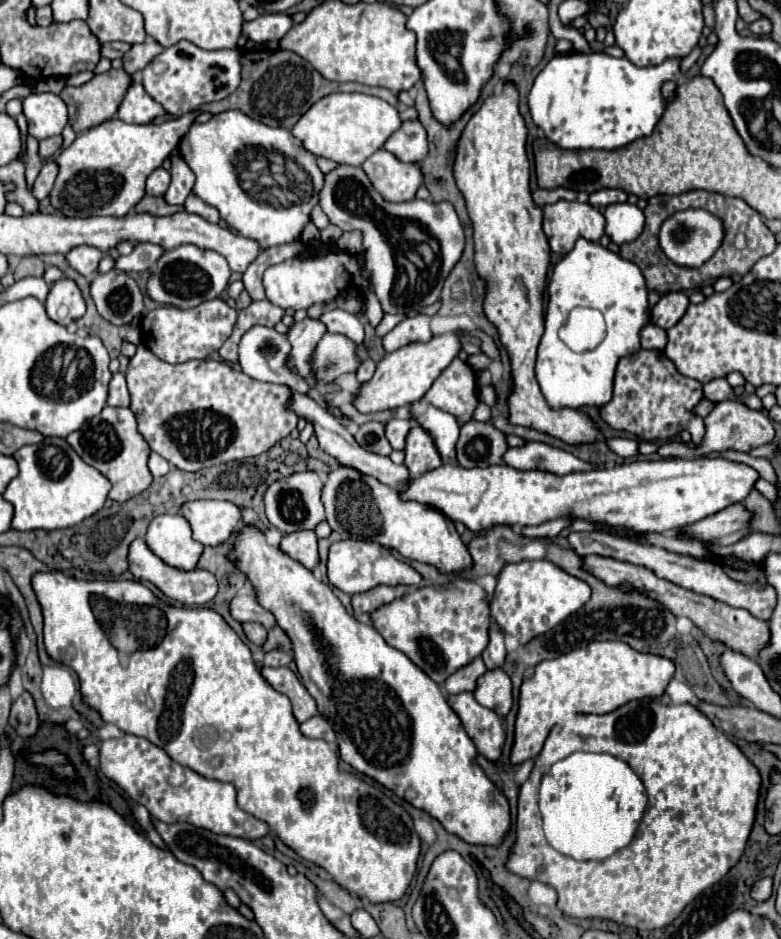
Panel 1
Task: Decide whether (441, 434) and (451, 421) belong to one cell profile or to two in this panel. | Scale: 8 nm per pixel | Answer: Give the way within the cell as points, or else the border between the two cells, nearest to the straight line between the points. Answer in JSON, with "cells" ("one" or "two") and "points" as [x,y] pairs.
{"cells":"one","points":[[444,428]]}

